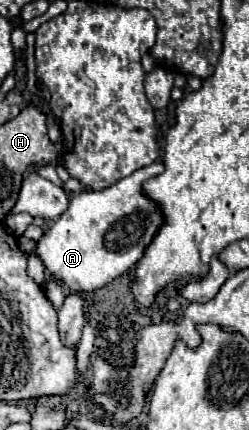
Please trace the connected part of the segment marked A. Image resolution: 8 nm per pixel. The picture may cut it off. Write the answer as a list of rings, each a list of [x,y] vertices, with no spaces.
[[[152,163],[116,181],[108,189],[76,193],[70,199],[70,207],[36,243],[34,253],[44,263],[48,273],[56,281],[62,281],[70,293],[90,293],[102,289],[134,267],[162,223],[156,205],[142,195],[142,183],[162,171],[162,163]]]

